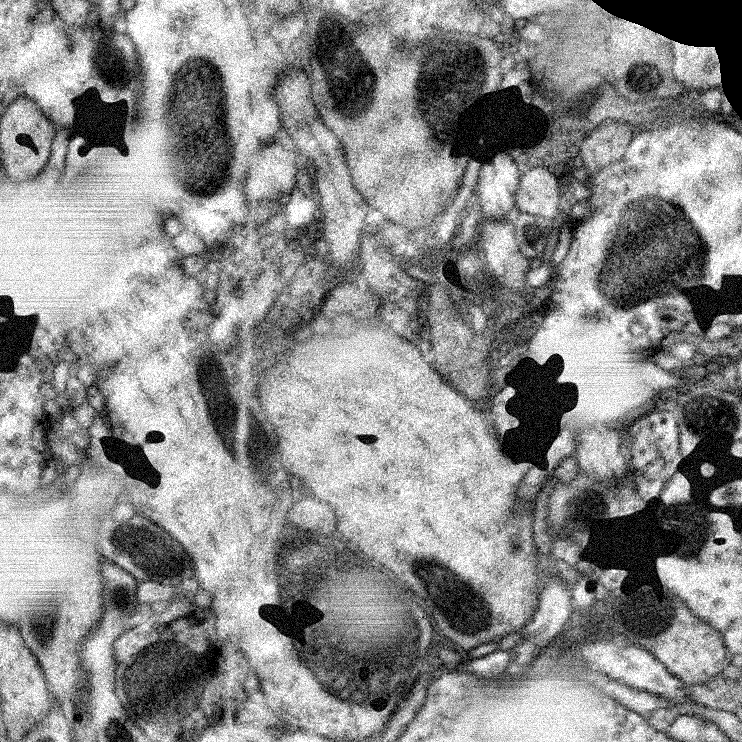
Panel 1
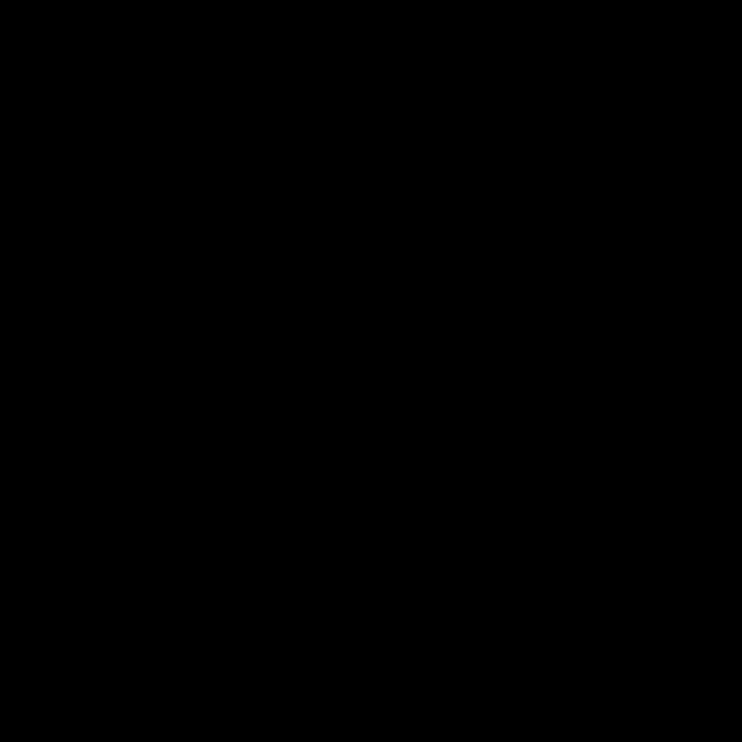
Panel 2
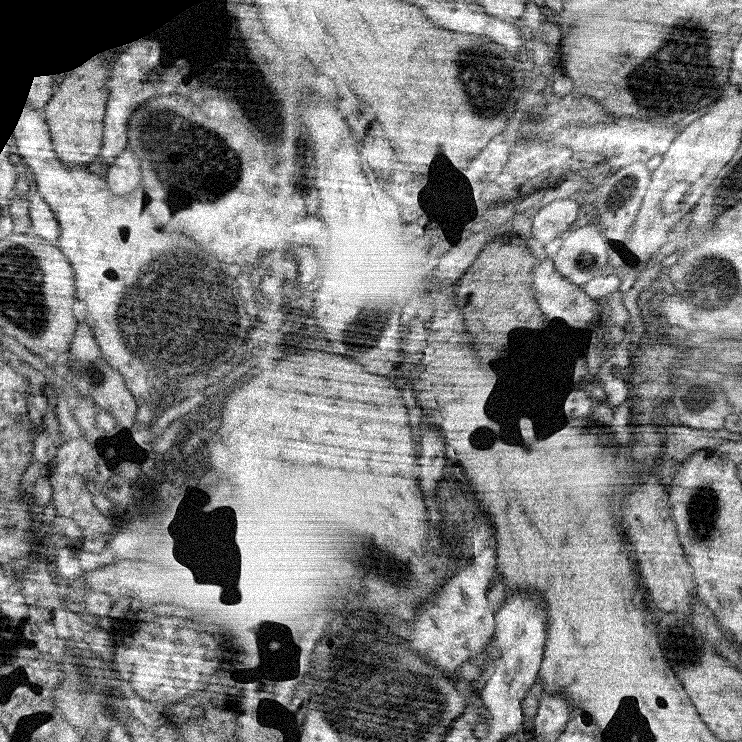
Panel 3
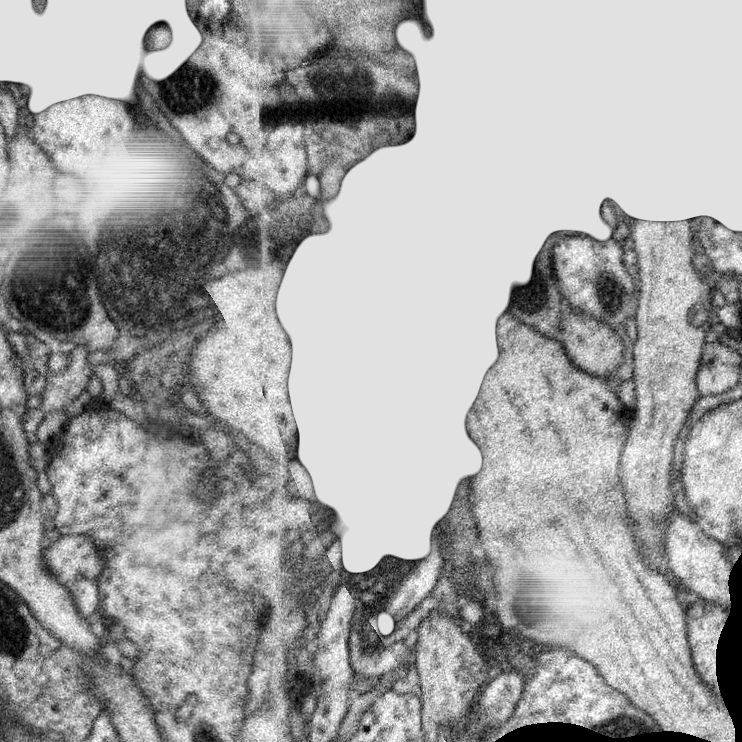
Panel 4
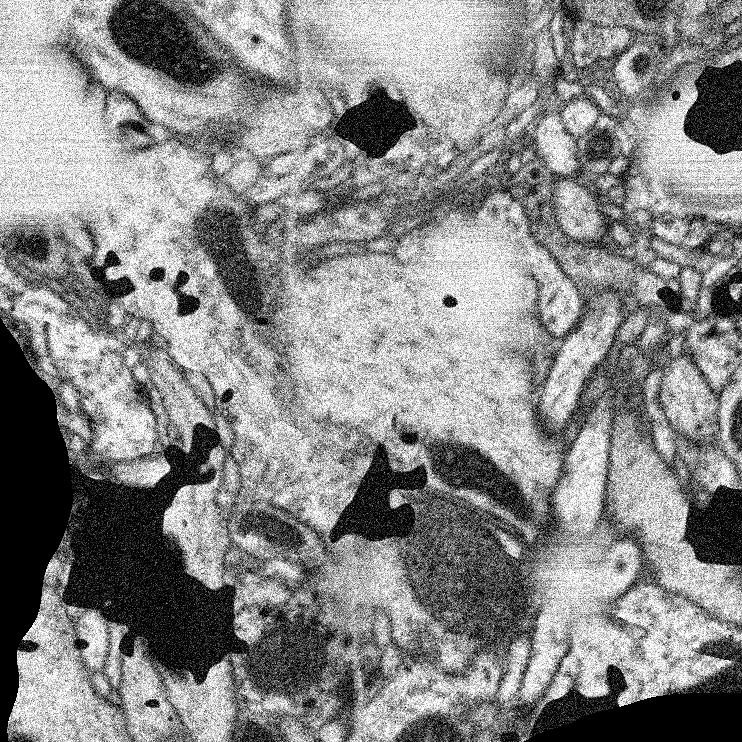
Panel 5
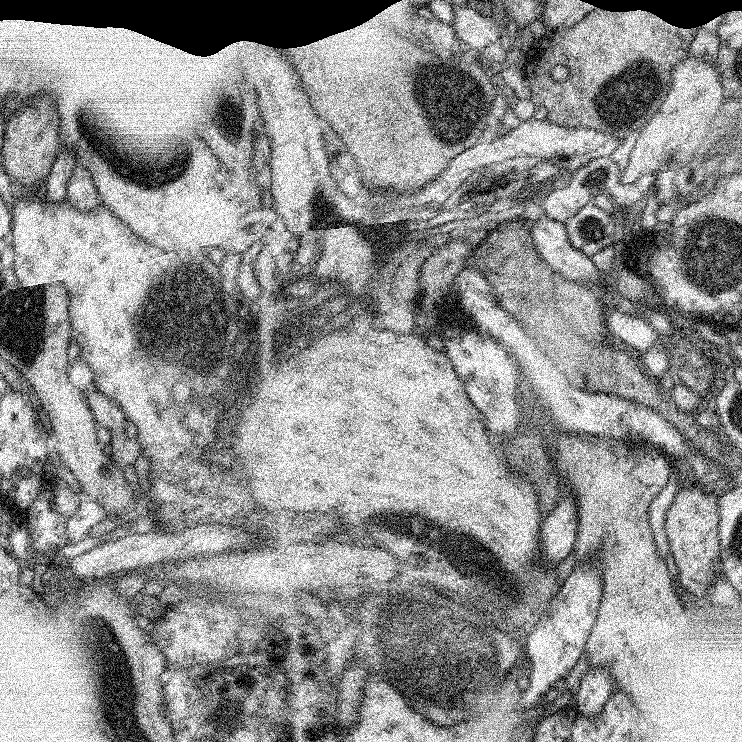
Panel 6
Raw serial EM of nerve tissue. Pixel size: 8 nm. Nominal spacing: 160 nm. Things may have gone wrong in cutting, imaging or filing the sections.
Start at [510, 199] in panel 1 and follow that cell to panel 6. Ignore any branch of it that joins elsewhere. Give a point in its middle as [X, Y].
[552, 240]

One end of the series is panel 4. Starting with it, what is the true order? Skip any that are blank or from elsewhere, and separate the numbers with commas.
4, 3, 6, 5, 1

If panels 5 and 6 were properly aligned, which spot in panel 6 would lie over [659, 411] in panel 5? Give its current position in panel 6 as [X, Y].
[659, 525]

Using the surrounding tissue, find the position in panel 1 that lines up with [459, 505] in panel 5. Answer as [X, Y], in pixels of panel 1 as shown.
[379, 572]

